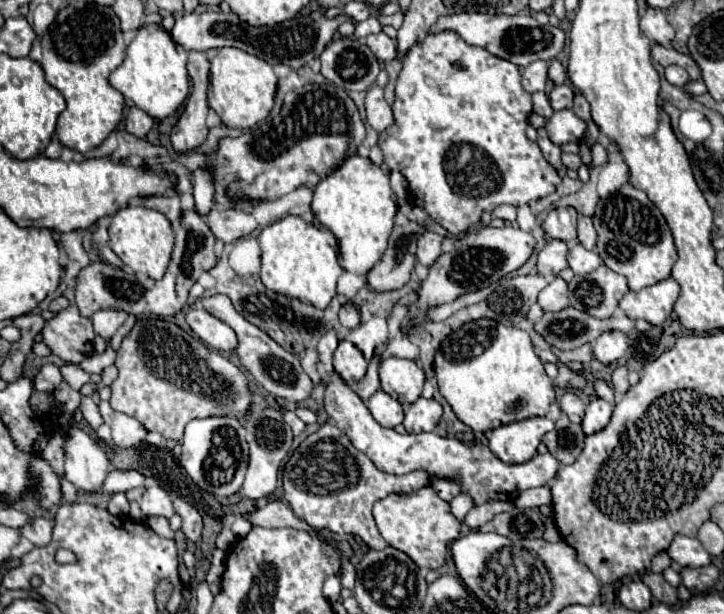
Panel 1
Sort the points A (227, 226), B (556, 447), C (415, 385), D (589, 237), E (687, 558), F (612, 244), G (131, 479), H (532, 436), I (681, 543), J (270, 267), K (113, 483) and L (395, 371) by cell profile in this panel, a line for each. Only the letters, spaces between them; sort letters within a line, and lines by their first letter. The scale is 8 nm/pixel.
A
B
C L
D
E I
F
G K
H
J

